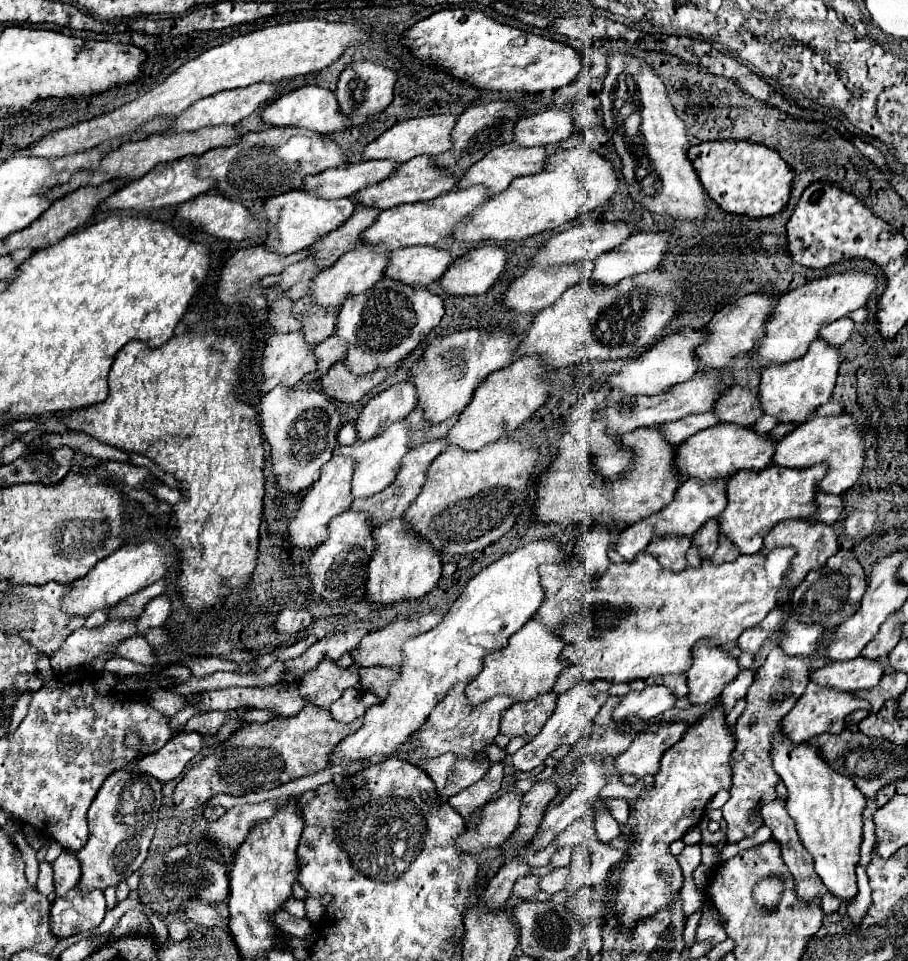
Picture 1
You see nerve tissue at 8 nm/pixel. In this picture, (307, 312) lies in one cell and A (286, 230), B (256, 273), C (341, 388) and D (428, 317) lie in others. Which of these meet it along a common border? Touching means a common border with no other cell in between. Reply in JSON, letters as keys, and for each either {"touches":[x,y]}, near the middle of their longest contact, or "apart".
{"A":"apart","B":"apart","C":"apart","D":{"touches":[336,319]}}

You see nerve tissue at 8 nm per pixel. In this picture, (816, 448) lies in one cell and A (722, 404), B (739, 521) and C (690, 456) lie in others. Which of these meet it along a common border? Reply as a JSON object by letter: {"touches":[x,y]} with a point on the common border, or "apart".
{"A":"apart","B":{"touches":[807,467]},"C":{"touches":[773,453]}}

